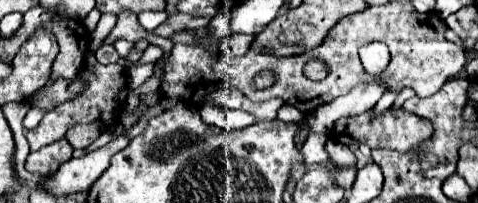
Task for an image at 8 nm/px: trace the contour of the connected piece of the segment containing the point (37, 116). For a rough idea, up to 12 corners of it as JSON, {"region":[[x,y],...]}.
{"region":[[29,109],[23,127],[33,129],[43,119],[43,111]]}

